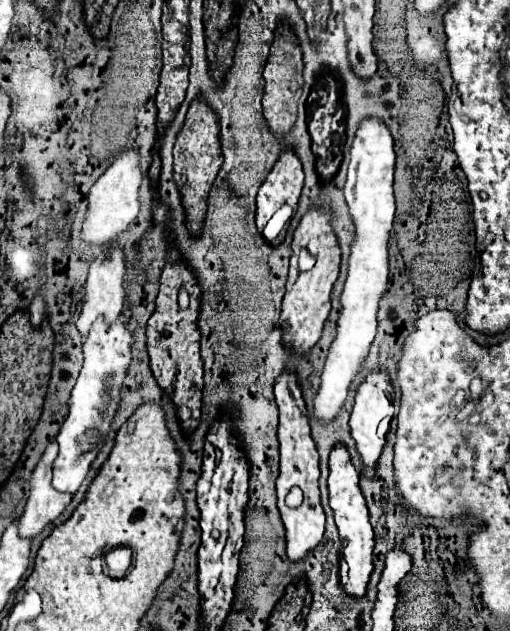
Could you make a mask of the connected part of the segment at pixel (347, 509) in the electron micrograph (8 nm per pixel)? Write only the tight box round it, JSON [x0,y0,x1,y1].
[329,445,373,599]

